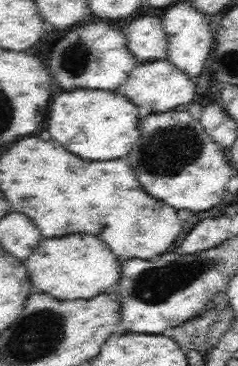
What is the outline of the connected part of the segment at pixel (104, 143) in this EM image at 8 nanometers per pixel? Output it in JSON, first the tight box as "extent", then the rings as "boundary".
{"extent":[47,86,140,158],"boundary":[[[75,86],[50,100],[47,132],[63,142],[67,150],[83,154],[83,158],[121,158],[127,156],[133,142],[139,138],[140,109],[121,90],[81,88]]]}

